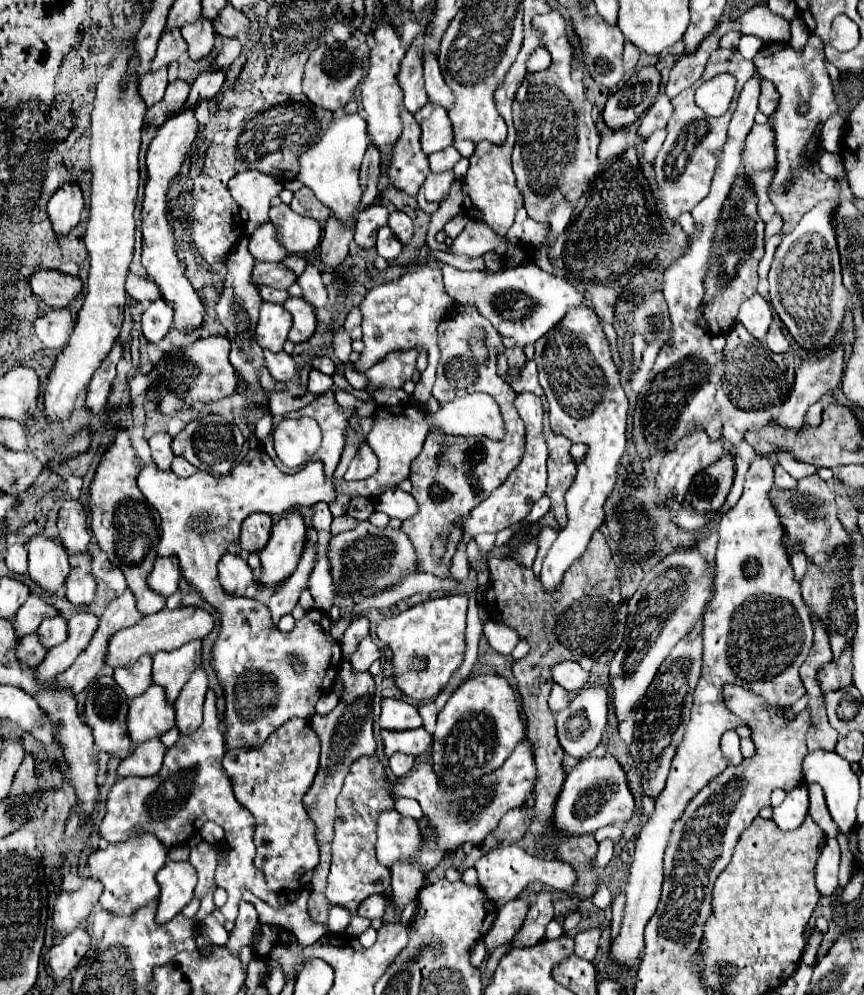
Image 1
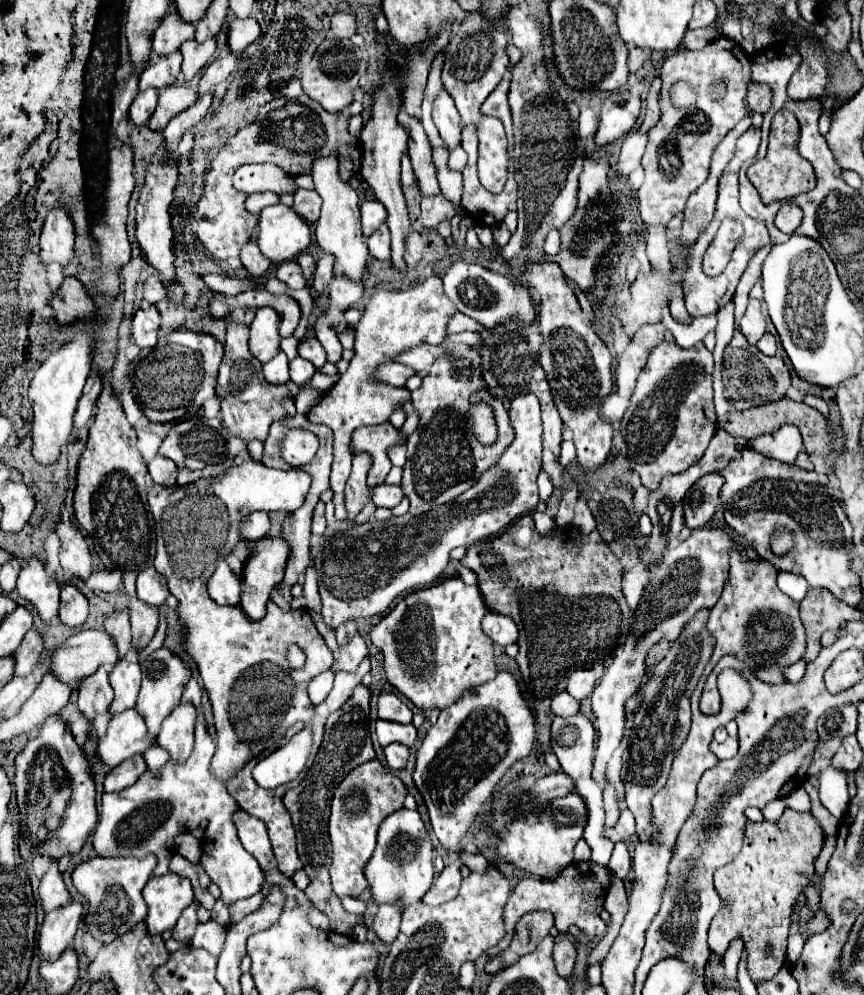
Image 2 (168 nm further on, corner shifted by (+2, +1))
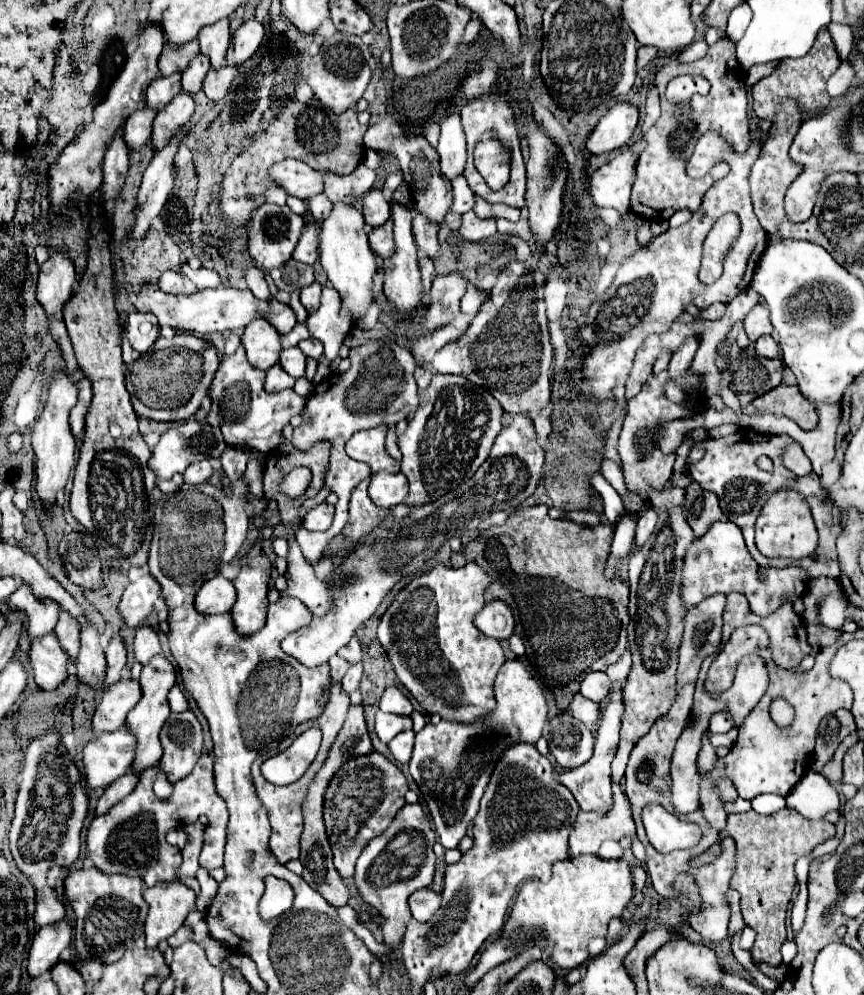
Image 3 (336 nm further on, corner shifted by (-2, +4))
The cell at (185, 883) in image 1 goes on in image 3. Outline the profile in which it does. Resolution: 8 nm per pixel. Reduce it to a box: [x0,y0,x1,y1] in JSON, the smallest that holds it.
[143,882,195,948]

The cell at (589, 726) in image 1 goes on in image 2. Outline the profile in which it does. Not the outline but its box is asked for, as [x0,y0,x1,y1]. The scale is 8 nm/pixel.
[551,713,613,865]

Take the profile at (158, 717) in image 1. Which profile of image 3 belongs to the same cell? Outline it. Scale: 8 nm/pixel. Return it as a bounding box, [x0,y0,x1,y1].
[83,726,135,790]

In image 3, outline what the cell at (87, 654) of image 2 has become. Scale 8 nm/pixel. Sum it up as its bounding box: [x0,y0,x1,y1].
[29,634,67,690]

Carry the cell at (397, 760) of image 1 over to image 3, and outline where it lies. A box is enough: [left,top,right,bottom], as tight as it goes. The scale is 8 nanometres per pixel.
[387,730,415,764]

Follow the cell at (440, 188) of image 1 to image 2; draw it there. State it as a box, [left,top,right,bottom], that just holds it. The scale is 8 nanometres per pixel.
[421,193,457,229]

